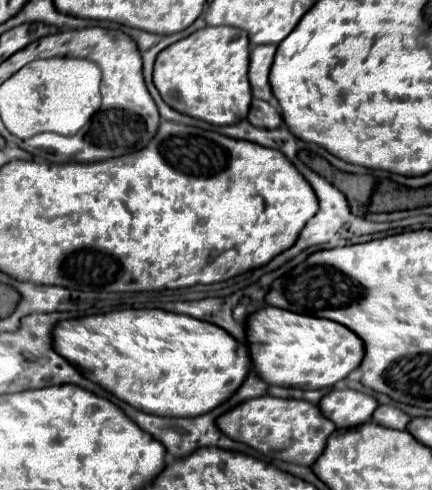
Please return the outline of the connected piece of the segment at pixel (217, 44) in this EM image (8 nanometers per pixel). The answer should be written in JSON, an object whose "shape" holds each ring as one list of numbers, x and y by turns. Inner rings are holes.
{"shape":[[206,26,174,42,156,56,154,86,162,100,178,112,206,120,216,126,234,124,246,118,250,110,248,84,250,42,244,30,232,26]]}

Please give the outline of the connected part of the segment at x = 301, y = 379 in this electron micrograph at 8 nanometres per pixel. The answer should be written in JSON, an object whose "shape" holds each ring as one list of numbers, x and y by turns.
{"shape":[[272,306,260,308,256,314,248,316,246,346,252,368,266,384,302,390,330,388,356,370,364,356,362,340,338,322]]}

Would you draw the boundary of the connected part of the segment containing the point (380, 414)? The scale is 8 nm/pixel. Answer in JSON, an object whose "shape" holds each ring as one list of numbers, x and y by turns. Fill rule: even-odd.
{"shape":[[378,406,376,412,372,414,372,422,382,424,386,428,394,428,394,430,406,430,410,416,394,406]]}

